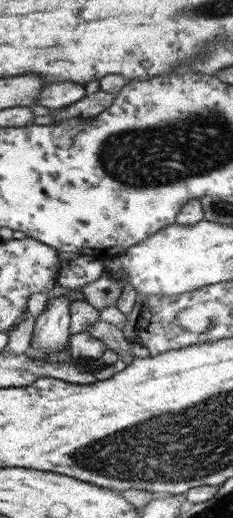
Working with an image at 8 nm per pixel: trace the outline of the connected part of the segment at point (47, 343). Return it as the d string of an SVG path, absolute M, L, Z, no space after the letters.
M64 298L47 303L47 308L34 324L34 334L26 351L32 360L46 360L46 354L60 352L68 347L71 332L71 304Z

